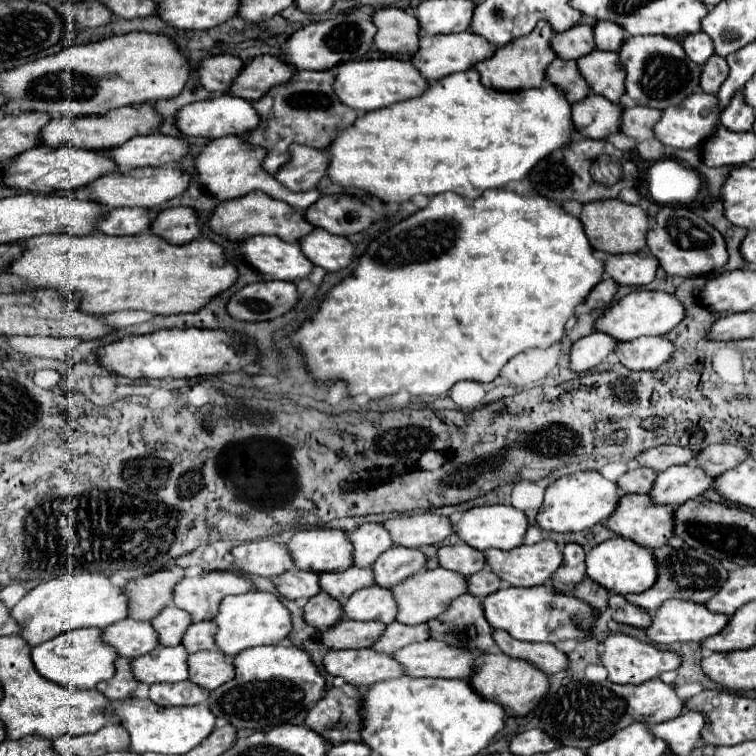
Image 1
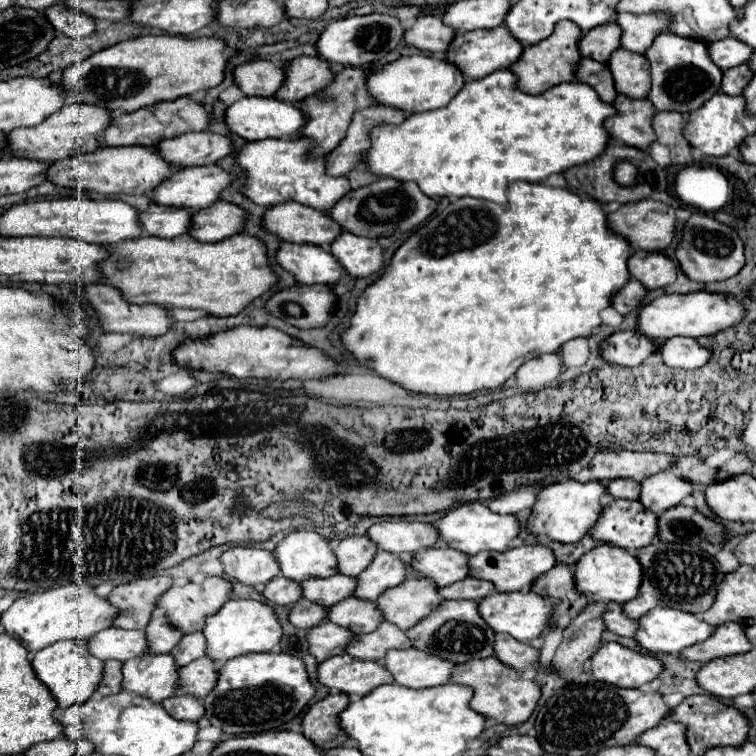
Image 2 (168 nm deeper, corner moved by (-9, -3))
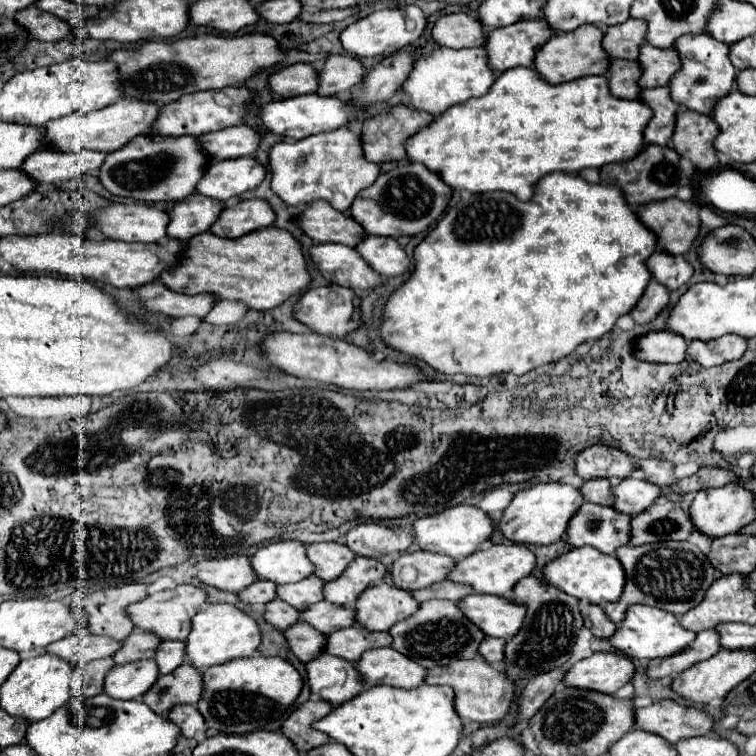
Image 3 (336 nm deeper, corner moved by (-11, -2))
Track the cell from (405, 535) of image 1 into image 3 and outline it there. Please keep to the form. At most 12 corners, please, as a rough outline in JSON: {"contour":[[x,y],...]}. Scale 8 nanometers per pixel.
{"contour":[[383,523],[353,527],[343,541],[363,557],[403,553],[411,529]]}

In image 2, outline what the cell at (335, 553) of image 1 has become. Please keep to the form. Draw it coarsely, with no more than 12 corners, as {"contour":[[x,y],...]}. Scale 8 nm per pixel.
{"contour":[[287,534],[273,550],[295,582],[337,574],[329,540]]}

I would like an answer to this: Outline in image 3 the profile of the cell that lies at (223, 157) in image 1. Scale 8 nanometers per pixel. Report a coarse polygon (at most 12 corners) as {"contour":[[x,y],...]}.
{"contour":[[347,127],[279,141],[271,189],[347,211],[379,175]]}

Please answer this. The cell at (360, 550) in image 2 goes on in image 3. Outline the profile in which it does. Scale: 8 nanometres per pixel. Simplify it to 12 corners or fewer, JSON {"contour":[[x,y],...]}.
{"contour":[[313,543],[307,555],[323,581],[355,559],[343,543]]}

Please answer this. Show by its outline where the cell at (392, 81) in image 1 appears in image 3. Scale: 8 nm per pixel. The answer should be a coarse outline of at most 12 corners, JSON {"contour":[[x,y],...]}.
{"contour":[[483,47],[421,55],[401,103],[437,117],[487,93]]}

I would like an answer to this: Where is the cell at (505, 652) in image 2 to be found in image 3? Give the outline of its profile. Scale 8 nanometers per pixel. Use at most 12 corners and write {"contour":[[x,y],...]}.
{"contour":[[485,637],[479,653],[489,663],[503,661],[505,639]]}

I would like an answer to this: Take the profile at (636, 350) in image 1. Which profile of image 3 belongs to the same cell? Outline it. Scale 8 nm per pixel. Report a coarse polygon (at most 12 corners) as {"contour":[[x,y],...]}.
{"contour":[[745,339],[689,341],[687,357],[703,367],[739,359]]}

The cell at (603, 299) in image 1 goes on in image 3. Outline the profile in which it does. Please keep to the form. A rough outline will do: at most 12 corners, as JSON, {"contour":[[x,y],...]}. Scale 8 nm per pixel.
{"contour":[[655,279],[629,315],[649,323],[667,307],[669,291]]}

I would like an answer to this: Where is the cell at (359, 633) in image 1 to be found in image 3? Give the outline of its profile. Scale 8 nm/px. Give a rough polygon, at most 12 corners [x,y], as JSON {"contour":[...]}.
{"contour":[[309,623],[285,631],[291,651],[303,661],[323,653],[327,635]]}

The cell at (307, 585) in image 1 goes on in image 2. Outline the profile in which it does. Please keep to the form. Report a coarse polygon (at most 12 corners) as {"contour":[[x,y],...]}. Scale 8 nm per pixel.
{"contour":[[285,576],[273,578],[263,596],[279,606],[293,606],[301,586]]}

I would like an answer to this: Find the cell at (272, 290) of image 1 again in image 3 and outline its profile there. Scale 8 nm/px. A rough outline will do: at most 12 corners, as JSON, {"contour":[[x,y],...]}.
{"contour":[[339,285],[311,287],[293,317],[343,337],[359,325],[359,299]]}

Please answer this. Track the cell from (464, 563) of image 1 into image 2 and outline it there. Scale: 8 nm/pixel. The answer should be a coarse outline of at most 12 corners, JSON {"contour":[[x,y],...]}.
{"contour":[[427,548],[411,568],[433,584],[469,576],[467,558],[453,548]]}

